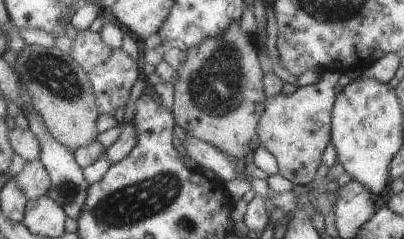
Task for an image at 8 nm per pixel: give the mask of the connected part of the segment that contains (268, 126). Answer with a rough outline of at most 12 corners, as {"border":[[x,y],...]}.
{"border":[[338,71],[264,98],[259,146],[294,186],[330,142]]}

